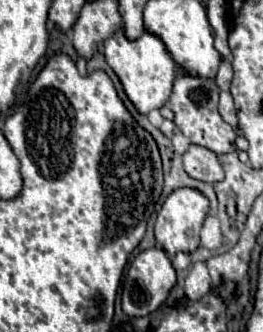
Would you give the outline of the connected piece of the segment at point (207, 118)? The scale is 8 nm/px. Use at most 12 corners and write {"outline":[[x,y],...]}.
{"outline":[[176,68],[168,100],[182,134],[216,154],[236,150],[214,78]]}

